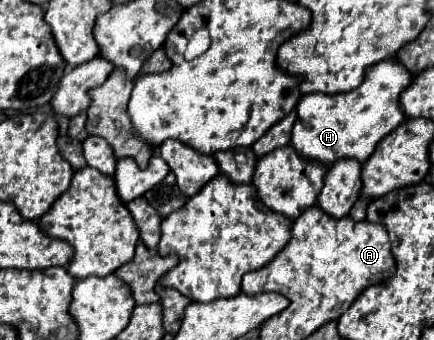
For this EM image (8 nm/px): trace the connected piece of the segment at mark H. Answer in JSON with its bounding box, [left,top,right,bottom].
[292,58,412,164]

